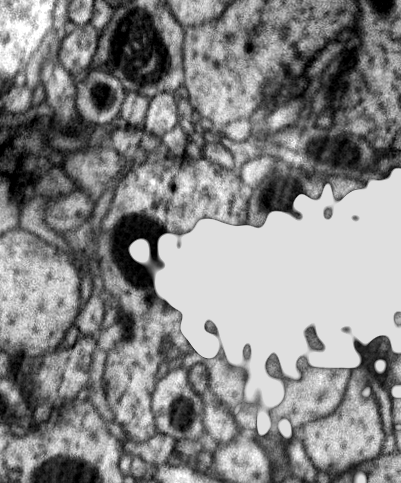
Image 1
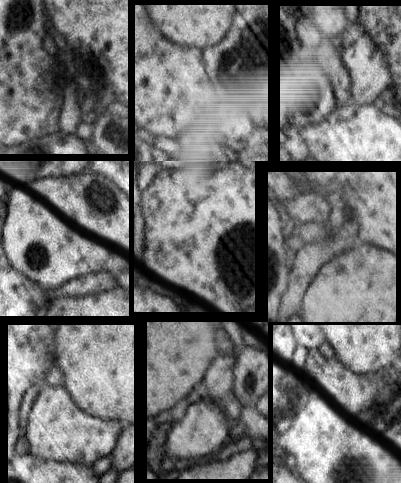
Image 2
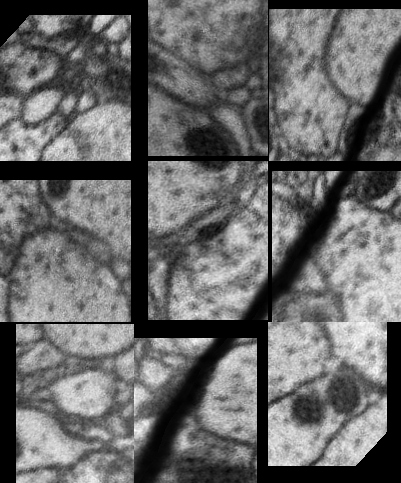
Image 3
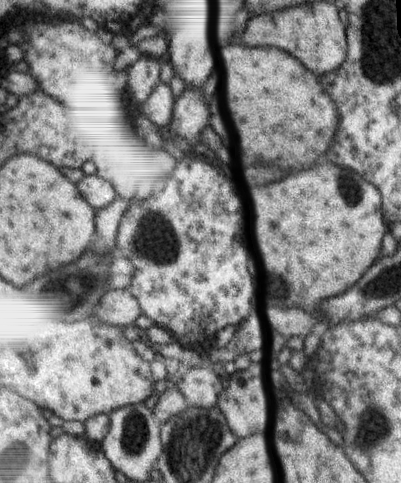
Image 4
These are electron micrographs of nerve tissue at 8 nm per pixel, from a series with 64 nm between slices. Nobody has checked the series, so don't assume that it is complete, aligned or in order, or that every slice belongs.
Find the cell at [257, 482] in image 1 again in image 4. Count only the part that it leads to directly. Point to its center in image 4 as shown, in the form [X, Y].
[194, 48]

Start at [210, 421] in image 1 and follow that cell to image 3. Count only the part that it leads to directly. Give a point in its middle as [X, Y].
[130, 367]

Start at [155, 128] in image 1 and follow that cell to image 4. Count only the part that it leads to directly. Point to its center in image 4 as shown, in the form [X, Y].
[199, 386]

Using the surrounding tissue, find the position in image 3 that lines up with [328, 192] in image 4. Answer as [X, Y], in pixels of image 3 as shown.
[74, 193]

